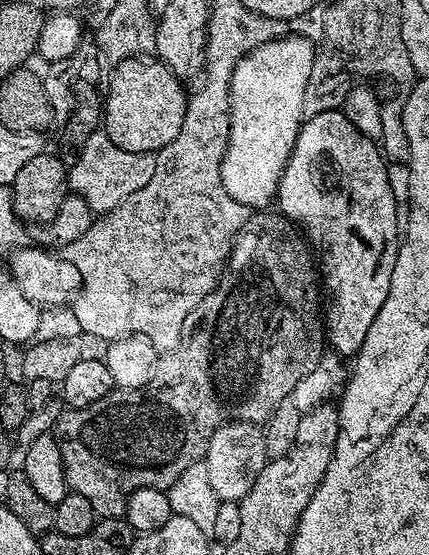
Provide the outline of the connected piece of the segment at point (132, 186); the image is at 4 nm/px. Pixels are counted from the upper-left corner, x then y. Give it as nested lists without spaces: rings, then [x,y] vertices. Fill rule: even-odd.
[[[101,128],[87,136],[87,144],[79,147],[76,154],[77,159],[74,160],[73,166],[71,162],[68,167],[70,191],[84,200],[97,216],[115,209],[119,203],[127,200],[127,196],[139,192],[139,188],[143,188],[143,184],[151,180],[157,163],[156,154],[141,154],[137,150],[123,152],[123,148],[112,142]]]

